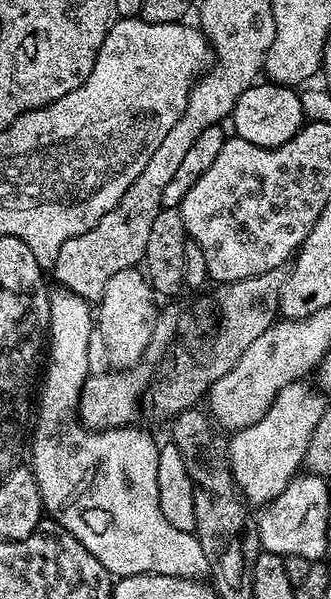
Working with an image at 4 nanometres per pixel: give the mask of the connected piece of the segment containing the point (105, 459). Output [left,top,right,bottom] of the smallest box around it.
[29,289,209,580]

